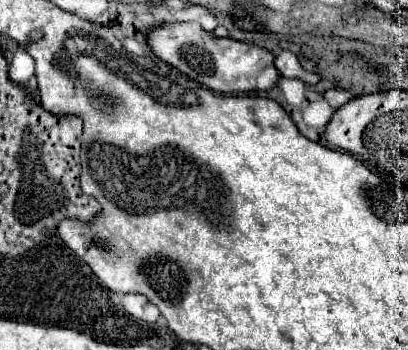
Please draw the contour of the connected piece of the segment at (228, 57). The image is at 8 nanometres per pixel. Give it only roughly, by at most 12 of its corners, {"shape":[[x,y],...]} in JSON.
{"shape":[[196,22],[146,32],[160,60],[216,92],[270,90],[268,50]]}

